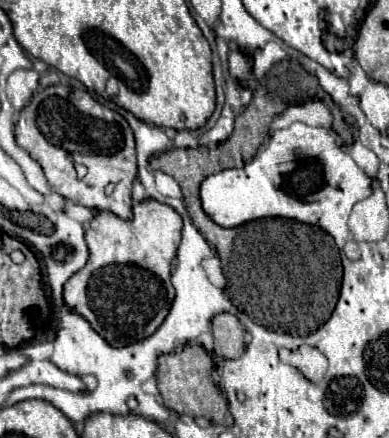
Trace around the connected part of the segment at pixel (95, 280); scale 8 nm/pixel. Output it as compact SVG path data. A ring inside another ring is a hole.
M152 198L134 204L132 212L134 212L134 216L130 220L122 220L112 212L98 212L90 220L88 230L86 230L86 244L90 250L90 258L88 258L86 266L64 284L66 304L74 312L82 314L92 324L92 328L102 338L106 338L106 342L112 346L126 346L126 344L138 342L138 340L154 334L156 328L164 322L164 318L172 306L172 300L174 300L170 268L172 268L172 260L176 256L176 250L180 246L182 218L168 204L162 204Z

